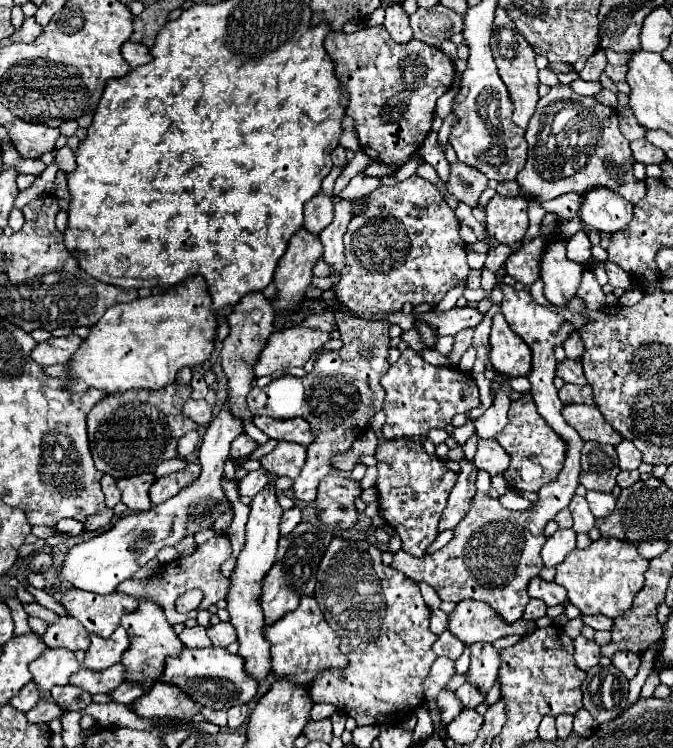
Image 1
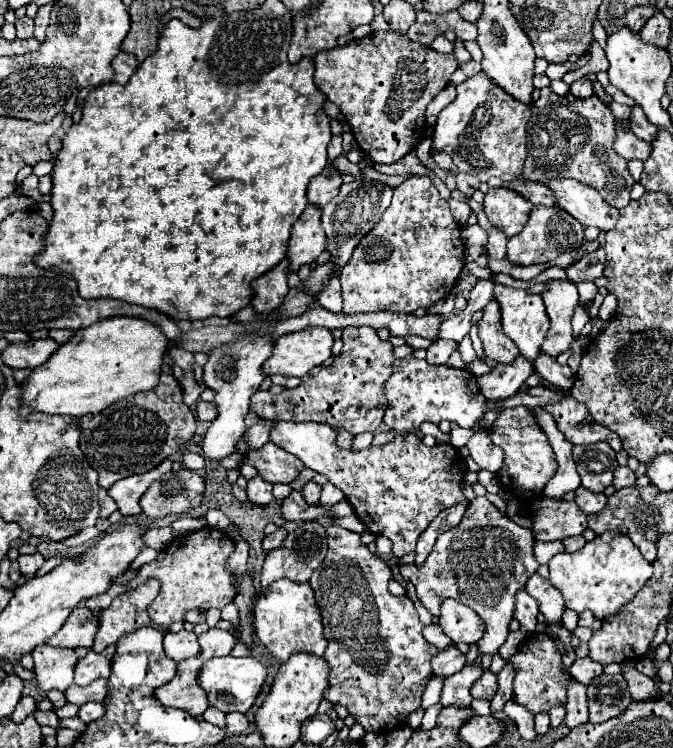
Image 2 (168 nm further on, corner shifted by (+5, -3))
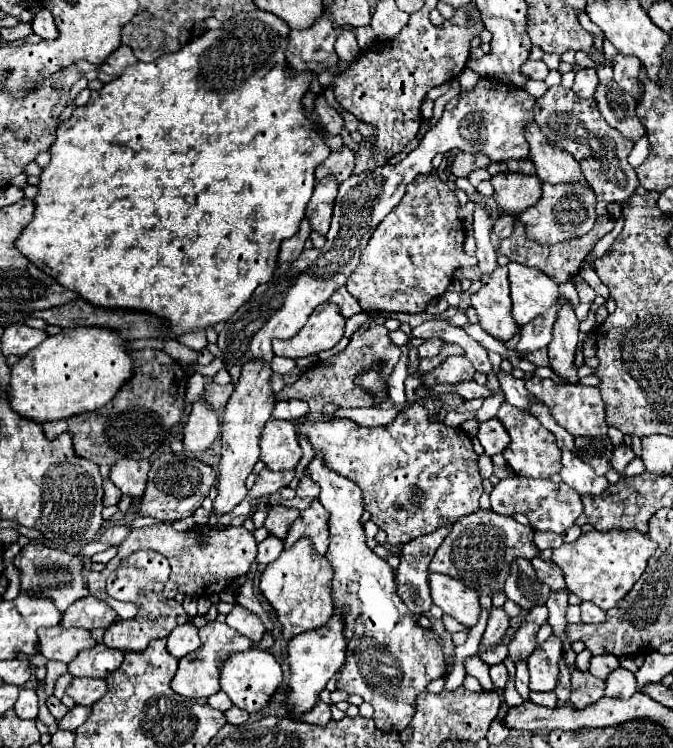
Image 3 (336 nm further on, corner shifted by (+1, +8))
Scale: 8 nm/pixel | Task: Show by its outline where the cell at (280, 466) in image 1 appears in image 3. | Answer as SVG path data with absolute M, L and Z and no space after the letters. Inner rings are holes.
M269 419L261 433L261 461L271 471L295 469L301 459L301 447L297 443L297 429L293 421Z

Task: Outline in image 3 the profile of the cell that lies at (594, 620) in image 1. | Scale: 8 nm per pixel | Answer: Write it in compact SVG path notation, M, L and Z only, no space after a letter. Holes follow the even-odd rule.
M581 603L581 621L583 623L603 623L605 611L599 609L595 603Z

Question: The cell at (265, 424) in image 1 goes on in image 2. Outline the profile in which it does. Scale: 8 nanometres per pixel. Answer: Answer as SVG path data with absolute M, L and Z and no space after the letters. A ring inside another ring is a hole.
M275 422L271 442L297 456L307 468L327 476L353 504L357 518L375 536L387 536L393 542L397 558L415 552L417 538L431 520L451 504L463 498L461 480L465 478L465 458L451 444L427 448L417 434L397 434L385 446L365 450L339 450L335 430L315 422Z

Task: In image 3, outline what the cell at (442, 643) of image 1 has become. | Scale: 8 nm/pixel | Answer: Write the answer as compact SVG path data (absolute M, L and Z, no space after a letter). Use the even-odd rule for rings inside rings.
M479 657L467 659L465 669L467 669L469 675L473 675L473 677L481 683L481 687L483 687L485 691L497 691L495 685L493 685L493 681L491 681L491 677L489 677L489 667L487 667Z

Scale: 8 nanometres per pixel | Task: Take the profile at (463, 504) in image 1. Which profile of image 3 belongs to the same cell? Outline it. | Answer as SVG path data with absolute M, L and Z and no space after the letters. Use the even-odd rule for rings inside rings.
M449 525L441 527L431 535L417 537L415 541L403 545L399 551L399 567L395 571L397 593L415 615L425 615L433 607L427 583L429 563L449 531Z

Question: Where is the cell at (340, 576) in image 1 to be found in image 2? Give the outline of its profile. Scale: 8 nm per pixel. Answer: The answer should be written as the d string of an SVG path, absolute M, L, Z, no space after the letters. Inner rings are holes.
M329 526L327 542L327 558L309 580L323 618L325 636L329 640L325 652L325 660L329 666L329 684L323 692L323 698L333 706L345 706L355 722L365 728L365 732L391 732L403 726L407 716L421 706L423 690L433 678L429 660L433 652L437 652L437 648L423 638L423 624L415 612L411 598L389 594L387 584L393 578L389 566L379 556L367 550L357 532Z

